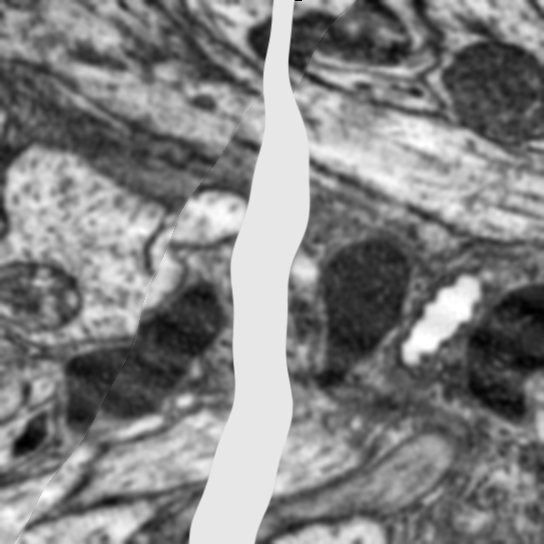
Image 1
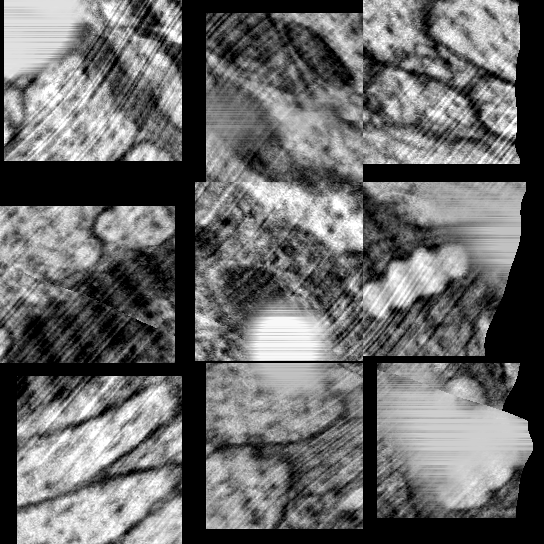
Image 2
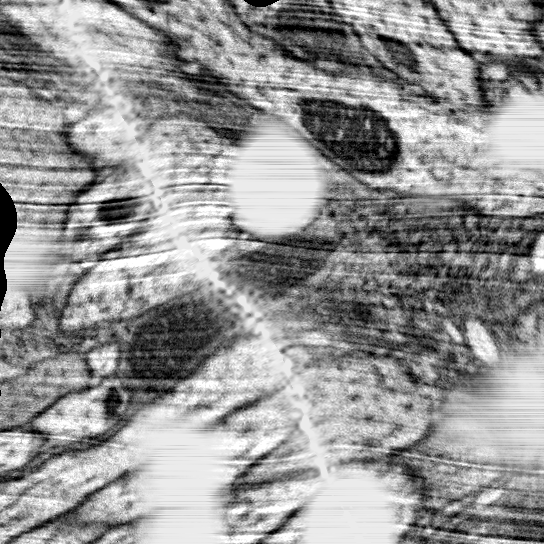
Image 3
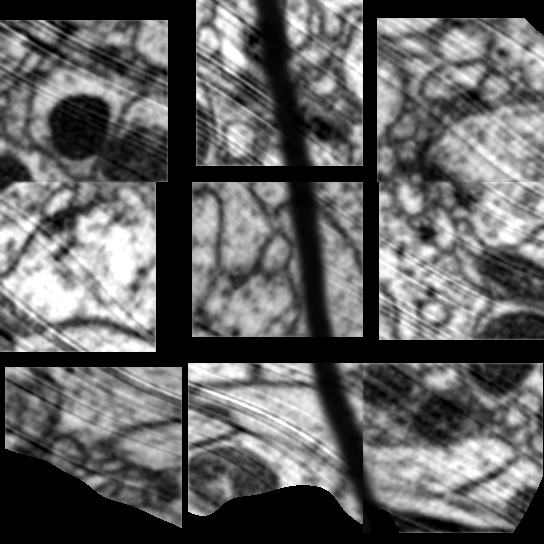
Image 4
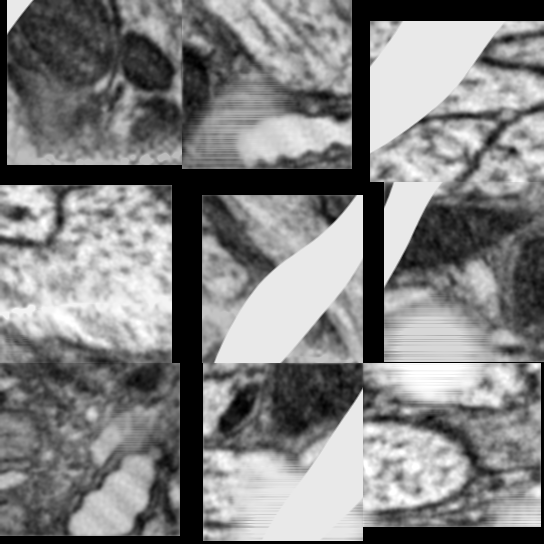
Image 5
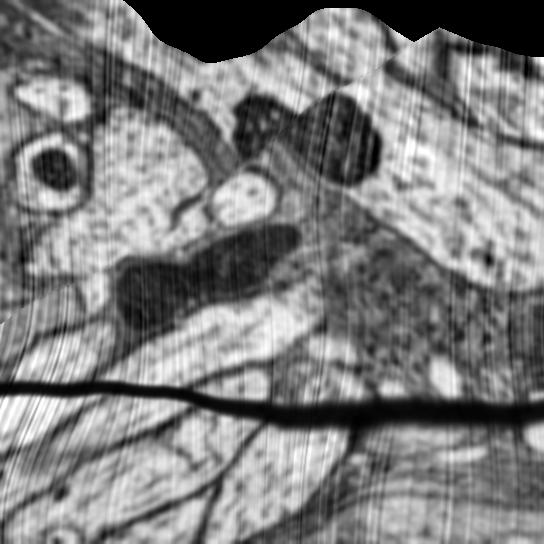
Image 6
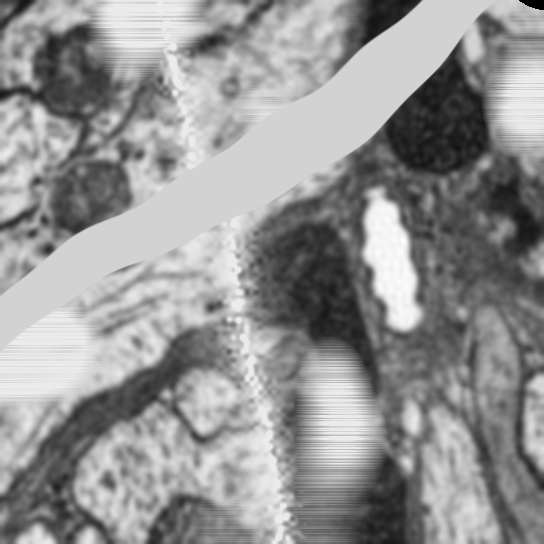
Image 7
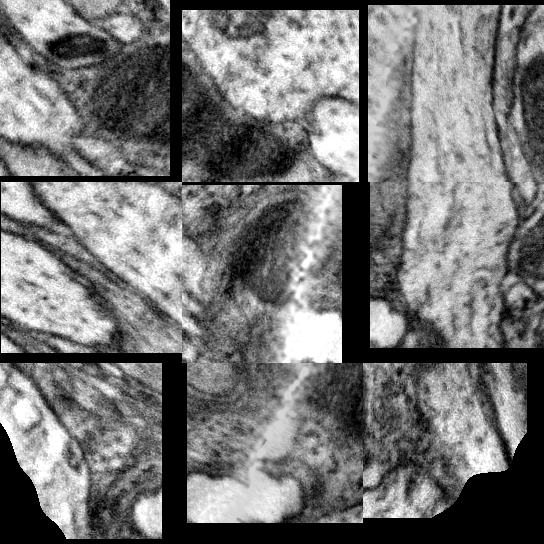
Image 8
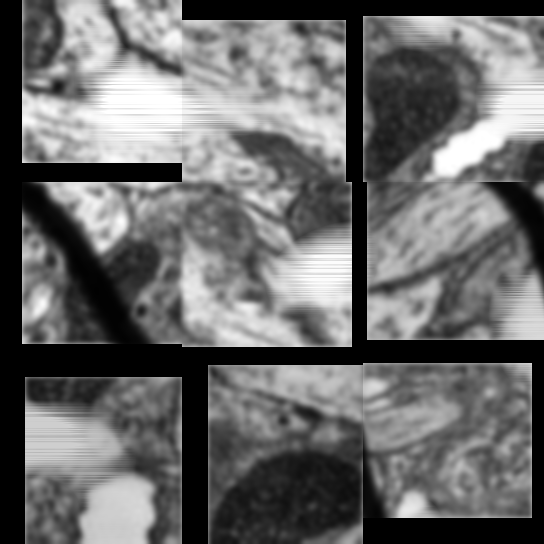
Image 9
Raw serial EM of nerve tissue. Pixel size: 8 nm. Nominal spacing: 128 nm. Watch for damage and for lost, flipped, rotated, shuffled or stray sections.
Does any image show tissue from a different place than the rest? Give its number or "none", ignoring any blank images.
4

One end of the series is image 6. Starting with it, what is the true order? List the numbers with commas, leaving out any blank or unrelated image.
6, 3, 2, 5, 8, 1, 9, 7

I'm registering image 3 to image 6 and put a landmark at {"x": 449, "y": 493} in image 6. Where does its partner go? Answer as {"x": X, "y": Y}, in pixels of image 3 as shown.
{"x": 512, "y": 522}

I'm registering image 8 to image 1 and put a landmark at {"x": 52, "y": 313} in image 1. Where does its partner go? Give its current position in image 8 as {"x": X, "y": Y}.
{"x": 204, "y": 14}

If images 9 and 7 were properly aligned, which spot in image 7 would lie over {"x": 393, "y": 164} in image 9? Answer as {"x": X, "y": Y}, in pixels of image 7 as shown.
{"x": 359, "y": 319}

